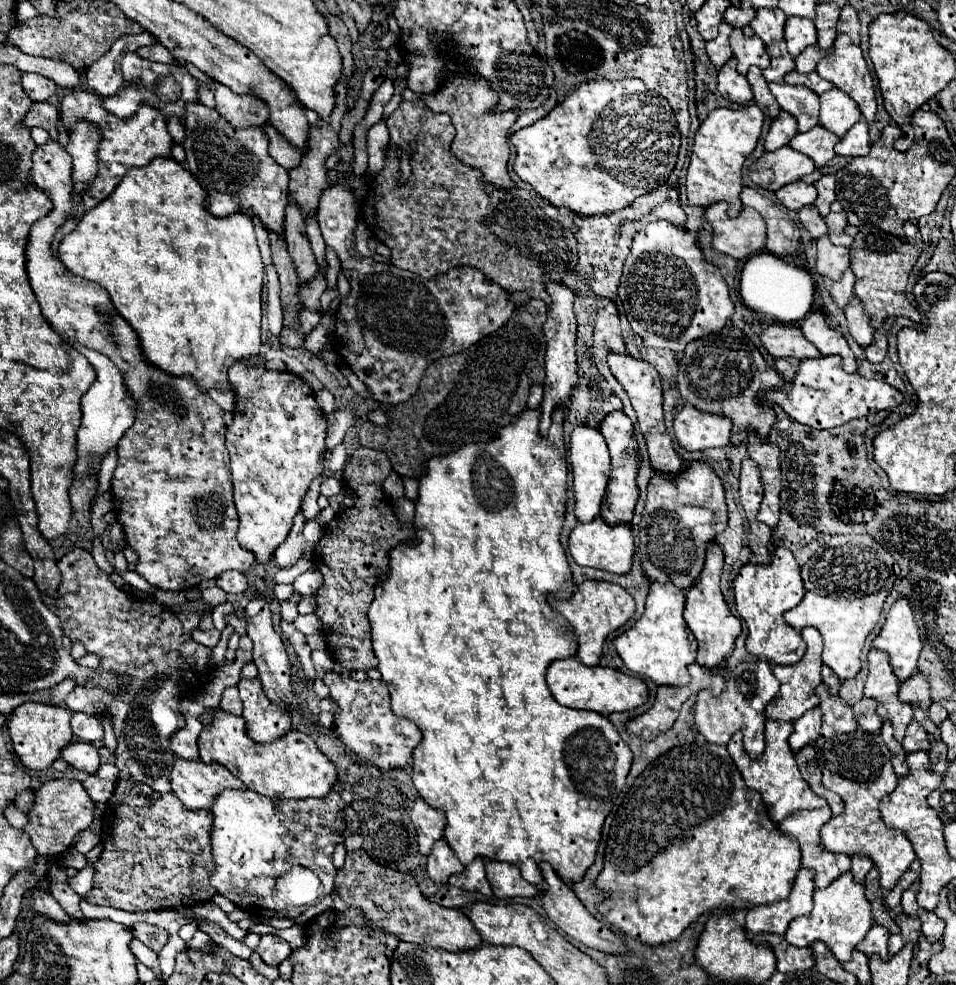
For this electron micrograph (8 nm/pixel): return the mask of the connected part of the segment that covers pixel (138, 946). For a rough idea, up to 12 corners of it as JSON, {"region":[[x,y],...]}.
{"region":[[129,944],[133,956],[149,968],[157,968],[157,954],[141,944]]}

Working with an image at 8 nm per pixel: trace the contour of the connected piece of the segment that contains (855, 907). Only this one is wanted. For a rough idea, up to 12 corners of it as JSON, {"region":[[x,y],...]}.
{"region":[[851,872],[815,890],[809,916],[789,924],[791,946],[821,940],[847,962],[873,926]]}

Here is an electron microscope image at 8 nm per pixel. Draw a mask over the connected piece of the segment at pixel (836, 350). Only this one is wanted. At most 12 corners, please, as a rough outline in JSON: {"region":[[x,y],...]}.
{"region":[[821,312],[801,320],[803,336],[821,354],[839,354],[843,370],[855,372],[855,356]]}

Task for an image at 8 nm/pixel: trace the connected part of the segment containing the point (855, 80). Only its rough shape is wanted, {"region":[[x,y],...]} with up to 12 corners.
{"region":[[839,34],[817,74],[873,124],[877,100],[861,48]]}

